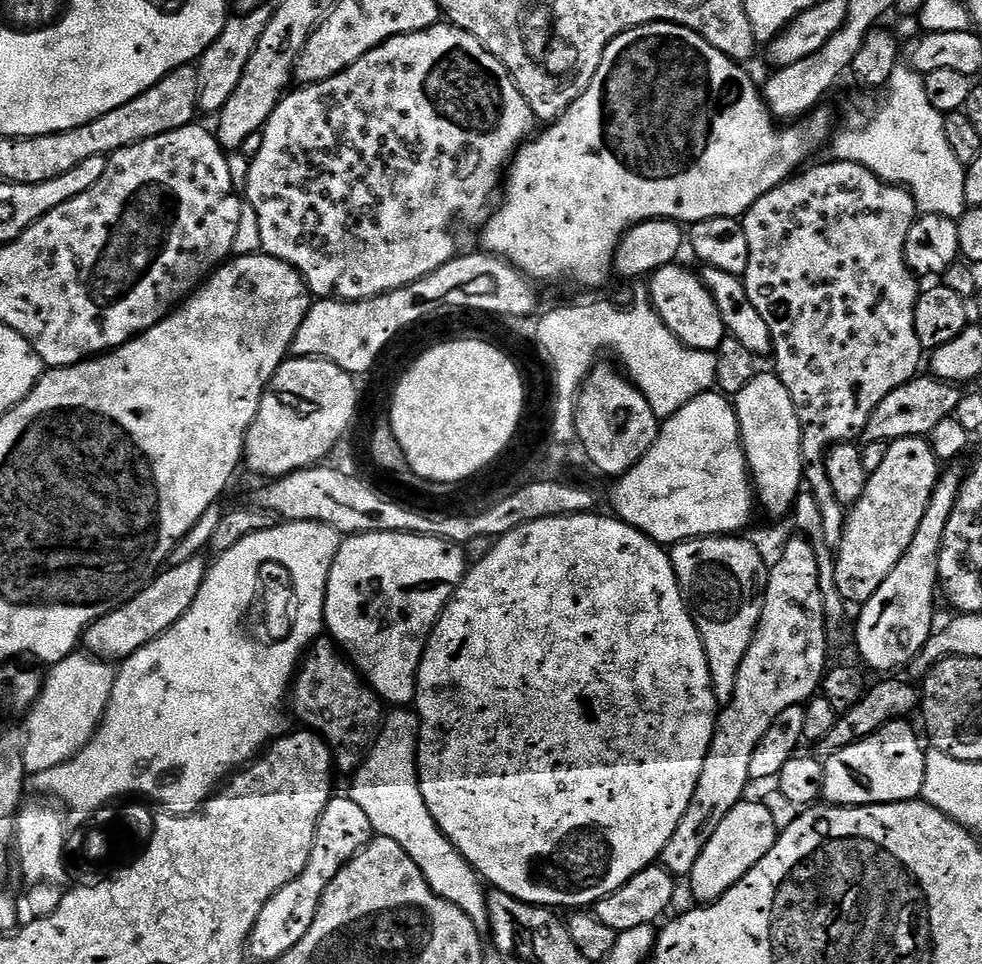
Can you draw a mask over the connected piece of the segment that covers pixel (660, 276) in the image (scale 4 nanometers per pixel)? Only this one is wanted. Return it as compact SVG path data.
M667 264L662 266L662 270L652 273L646 284L649 301L662 318L662 322L666 322L668 329L687 348L715 352L726 335L722 314L718 314L718 306L710 290L706 290L703 279L697 273L695 276L690 269L683 268L682 264Z

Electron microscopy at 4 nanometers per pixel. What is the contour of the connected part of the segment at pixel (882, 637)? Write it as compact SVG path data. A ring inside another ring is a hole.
M941 471L940 481L934 486L934 494L930 498L930 506L926 506L926 514L922 514L922 523L914 533L910 546L906 546L906 554L902 554L898 566L886 574L886 582L874 590L874 598L870 598L859 609L856 648L864 659L865 669L884 672L880 674L895 673L892 672L895 668L906 667L927 646L932 636L932 619L936 616L940 551L944 545L946 522L950 522L950 514L954 514L961 485L961 474Z

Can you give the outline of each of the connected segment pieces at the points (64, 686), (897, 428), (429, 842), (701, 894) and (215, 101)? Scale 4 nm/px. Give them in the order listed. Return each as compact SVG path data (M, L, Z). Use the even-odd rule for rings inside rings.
M73 654L51 665L47 672L42 680L40 697L27 713L24 770L28 774L54 770L54 766L73 760L88 745L110 702L117 669L95 656Z
M931 374L917 375L916 379L898 386L898 390L890 390L890 394L886 394L886 398L874 406L874 414L870 414L870 422L866 422L863 443L889 445L902 438L931 437L932 431L943 420L956 415L961 399L962 392L957 385L937 380Z
M404 706L389 711L382 721L381 730L376 735L372 747L364 757L364 763L356 769L351 777L353 780L350 795L354 802L358 802L358 806L362 806L366 818L370 818L373 833L376 836L385 836L393 842L398 842L398 846L402 846L402 850L406 850L406 854L410 854L410 858L414 858L418 870L422 870L422 874L434 890L434 894L438 894L442 898L446 898L446 902L458 906L458 910L462 910L462 914L469 916L476 923L477 928L484 930L488 926L488 898L485 881L480 873L468 863L468 859L450 843L446 834L442 834L442 830L434 822L434 818L422 798L420 778L416 771L416 745L419 730L420 718L415 711Z
M751 798L736 804L734 810L722 818L718 830L710 834L710 842L706 842L702 854L698 854L698 862L694 862L690 877L692 896L696 899L693 901L707 906L722 898L726 890L733 888L741 878L750 874L750 870L754 870L754 866L758 866L758 862L762 862L762 858L766 858L766 854L770 854L777 835L776 816L766 805L755 804Z
M270 3L248 12L245 16L233 15L226 23L222 34L200 56L198 71L200 74L199 111L219 114L226 102L230 102L230 94L238 90L238 82L242 82L242 74L246 70L246 62L250 62L250 54L254 54L254 46L258 46L258 38L262 38L266 26L270 22L274 8Z

